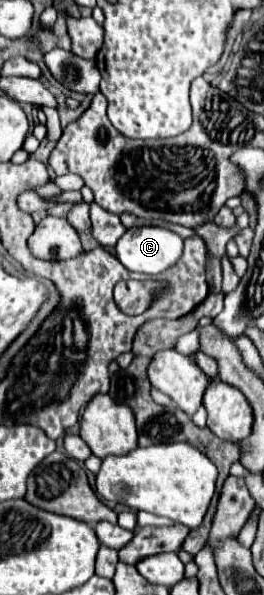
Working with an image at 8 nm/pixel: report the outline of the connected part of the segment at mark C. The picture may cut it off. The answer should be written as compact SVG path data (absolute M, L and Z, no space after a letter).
M132 227L116 243L120 263L136 273L158 275L182 255L184 239L162 227Z

